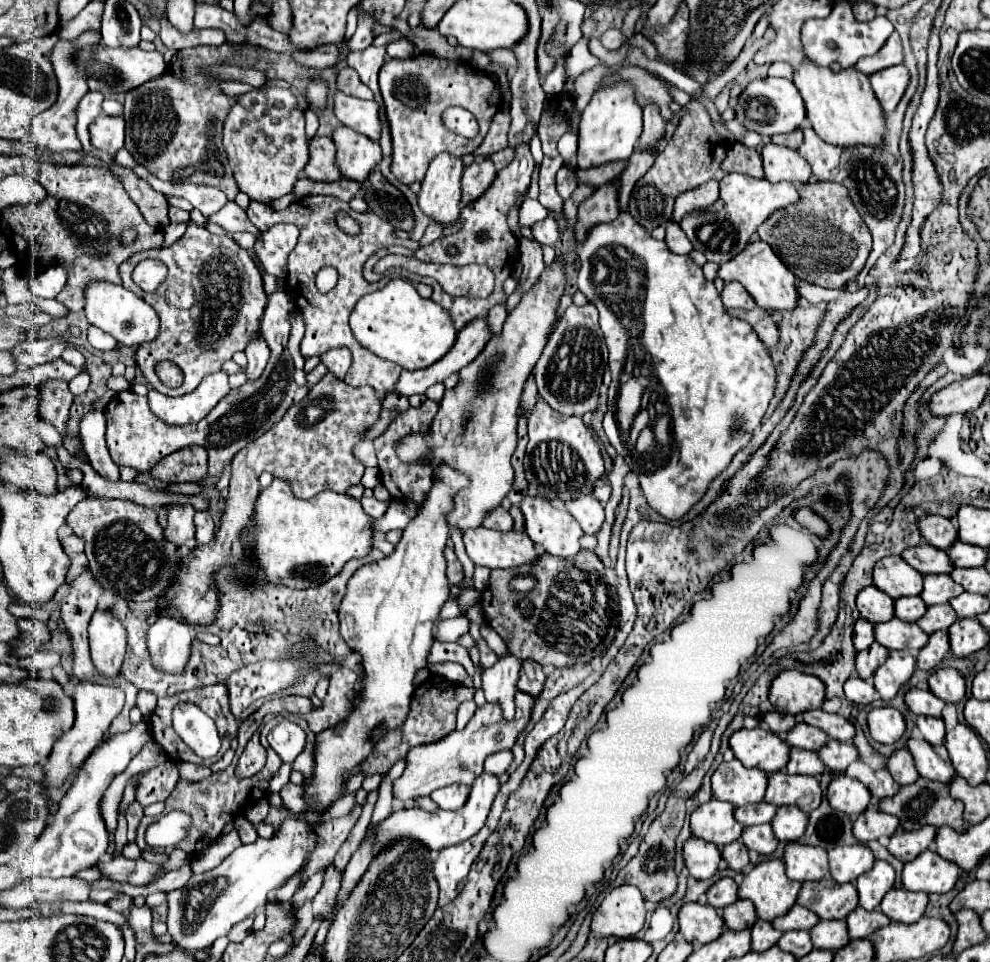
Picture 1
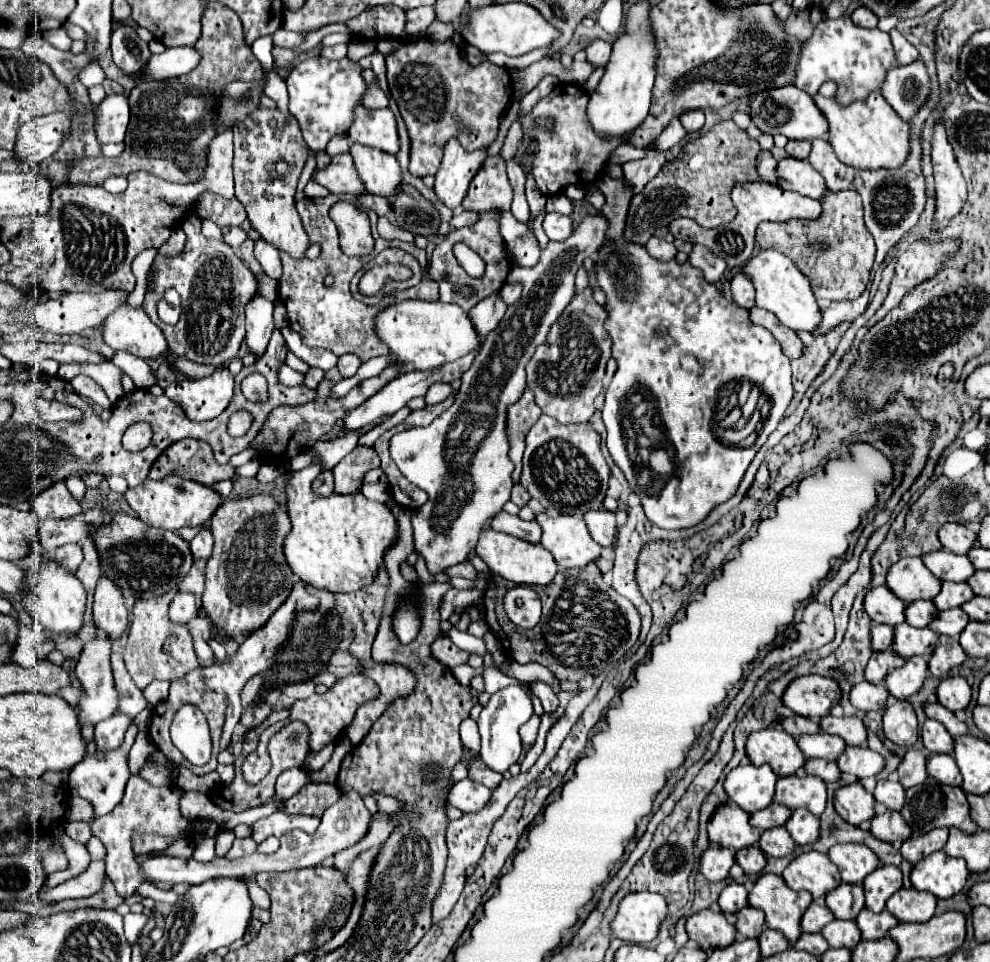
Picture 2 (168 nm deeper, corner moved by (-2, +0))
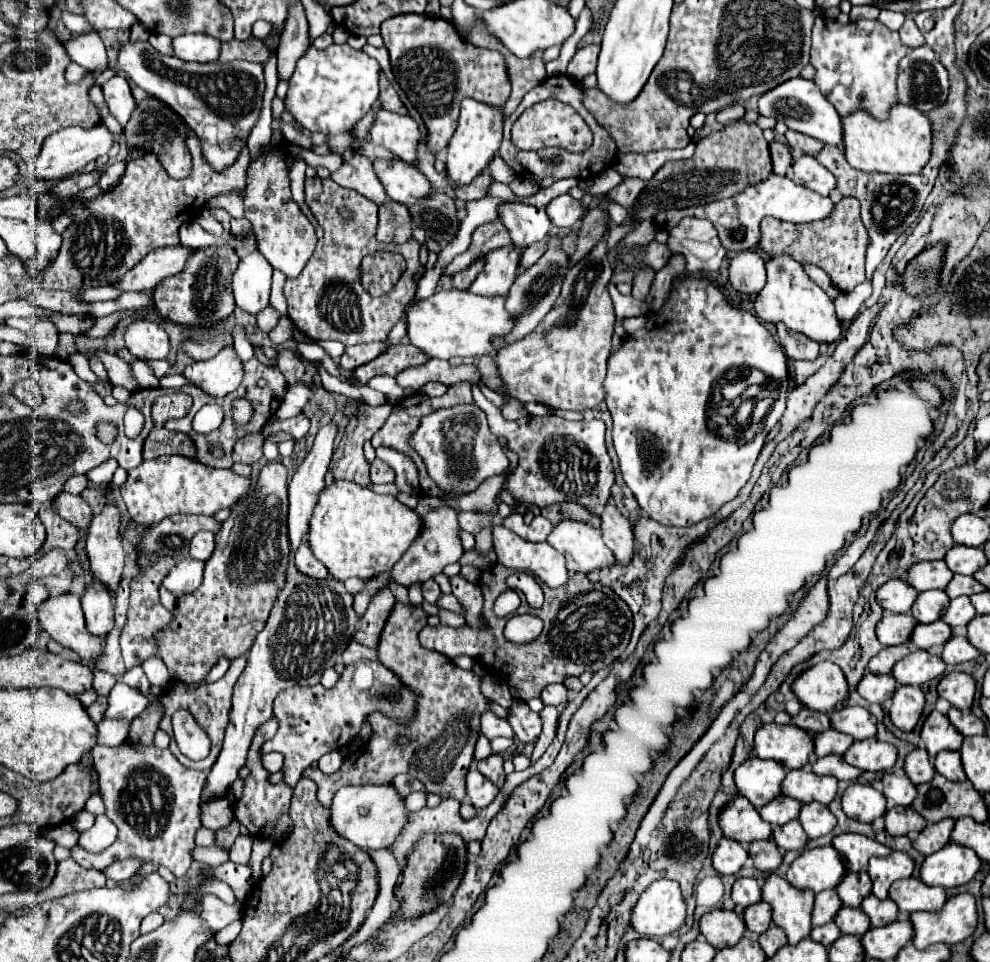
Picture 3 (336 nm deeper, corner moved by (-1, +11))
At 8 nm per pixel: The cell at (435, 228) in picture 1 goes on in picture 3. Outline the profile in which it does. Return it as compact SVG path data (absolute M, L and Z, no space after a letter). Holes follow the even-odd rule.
M506 203L500 207L500 221L510 231L510 237L520 247L530 247L532 243L546 237L552 223L544 209L536 209L526 203Z

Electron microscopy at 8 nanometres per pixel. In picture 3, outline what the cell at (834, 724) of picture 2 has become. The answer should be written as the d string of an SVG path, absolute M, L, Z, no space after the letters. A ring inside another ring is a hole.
M844 707L842 711L830 717L836 731L848 733L854 739L872 739L876 737L876 723L864 707Z

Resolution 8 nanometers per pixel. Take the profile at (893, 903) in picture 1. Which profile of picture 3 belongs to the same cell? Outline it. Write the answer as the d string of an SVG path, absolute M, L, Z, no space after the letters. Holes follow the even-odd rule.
M908 877L902 881L896 881L890 887L890 899L898 905L900 911L940 911L946 903L946 889L928 887L916 877Z

